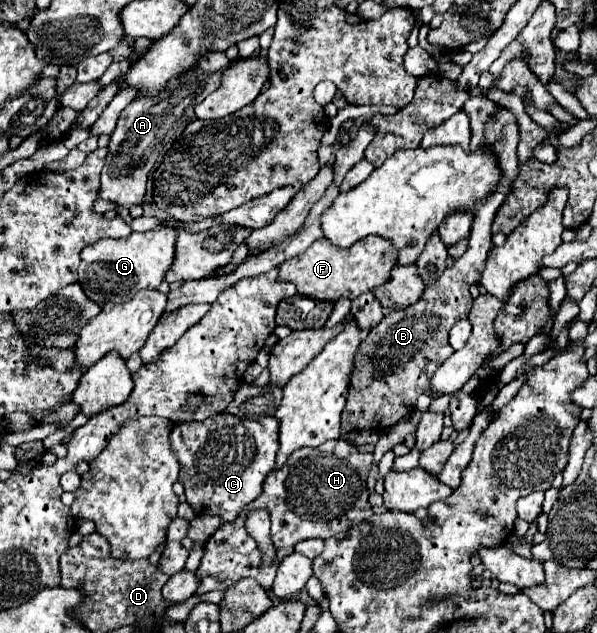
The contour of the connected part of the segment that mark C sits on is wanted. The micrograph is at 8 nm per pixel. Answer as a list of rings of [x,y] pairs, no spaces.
[[[215,414],[203,422],[177,424],[169,436],[171,450],[179,460],[179,480],[195,512],[217,514],[225,522],[233,522],[241,510],[261,494],[265,476],[275,468],[277,434],[279,420],[275,418],[239,422],[237,416]]]

